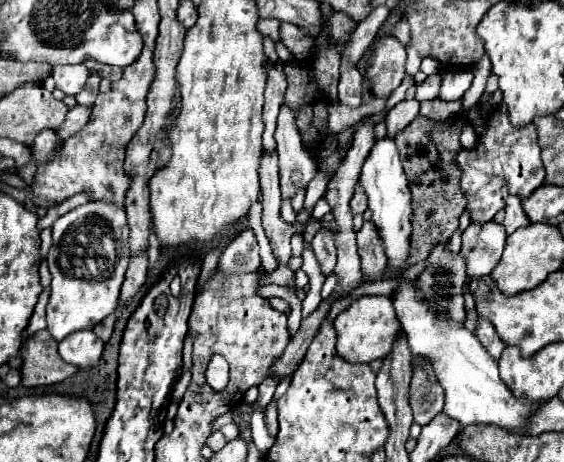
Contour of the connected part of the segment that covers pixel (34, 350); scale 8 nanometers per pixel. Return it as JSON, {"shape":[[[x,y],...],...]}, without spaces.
{"shape":[[[42,330],[24,342],[22,360],[22,384],[28,388],[58,384],[78,372],[78,368],[66,364],[58,356],[58,342],[48,330]]]}

